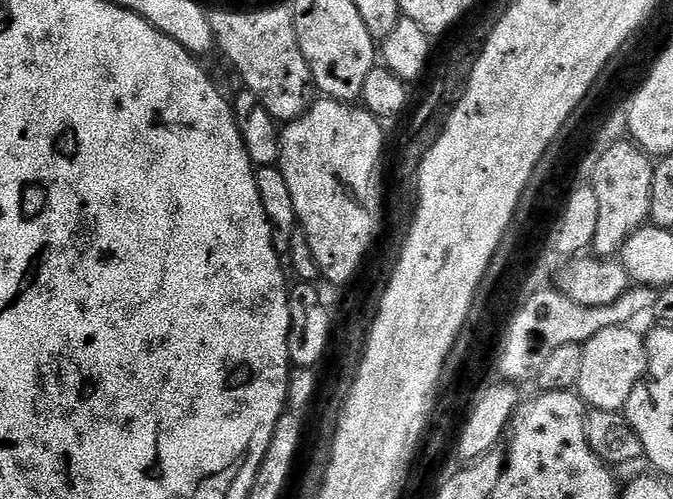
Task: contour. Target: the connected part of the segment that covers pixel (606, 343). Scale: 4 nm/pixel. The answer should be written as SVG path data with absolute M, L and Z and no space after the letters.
M610 326L585 342L582 370L578 373L575 391L589 409L623 412L634 386L645 379L648 370L648 345L632 326Z

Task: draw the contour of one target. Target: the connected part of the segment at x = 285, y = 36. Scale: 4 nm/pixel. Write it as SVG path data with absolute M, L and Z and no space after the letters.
M260 8L257 12L212 12L209 15L210 30L216 39L215 47L232 63L234 71L240 75L245 89L270 110L277 122L296 120L308 111L314 103L314 85L310 74L310 62L306 62L306 54L302 54L302 46L298 42L296 27L292 21L291 11L285 8Z

